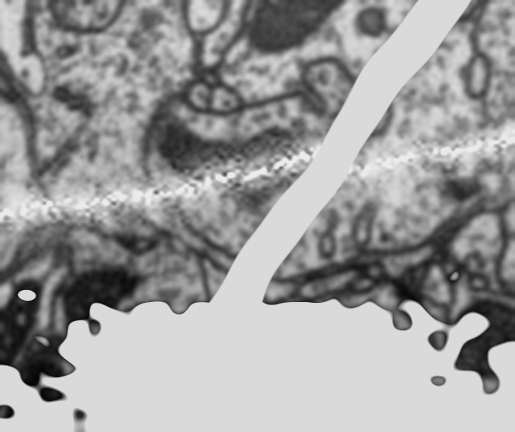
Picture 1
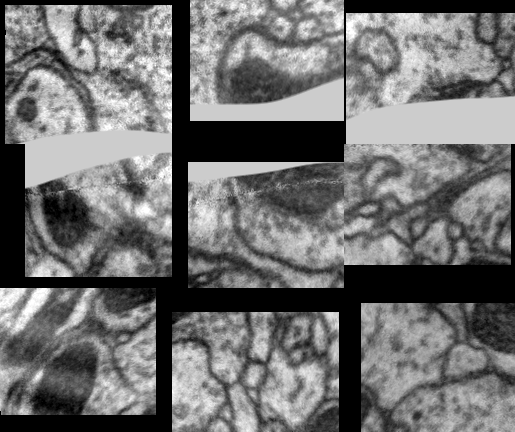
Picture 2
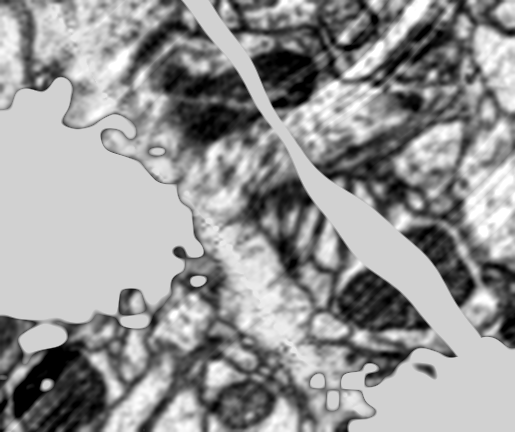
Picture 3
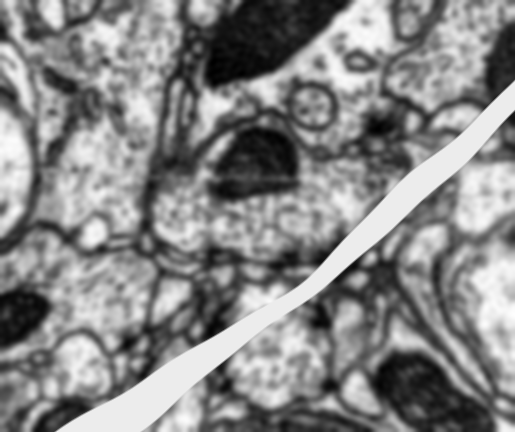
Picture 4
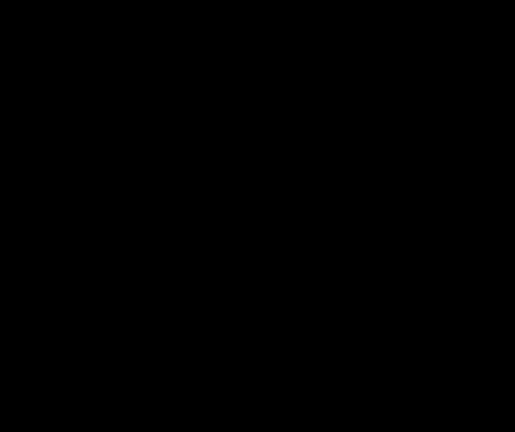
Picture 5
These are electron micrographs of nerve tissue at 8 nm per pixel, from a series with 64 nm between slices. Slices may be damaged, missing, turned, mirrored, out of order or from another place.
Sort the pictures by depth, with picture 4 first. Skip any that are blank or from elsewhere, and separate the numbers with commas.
4, 3, 1, 2

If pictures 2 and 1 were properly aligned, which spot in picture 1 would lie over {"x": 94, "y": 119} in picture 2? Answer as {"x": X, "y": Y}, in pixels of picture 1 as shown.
{"x": 33, "y": 142}

